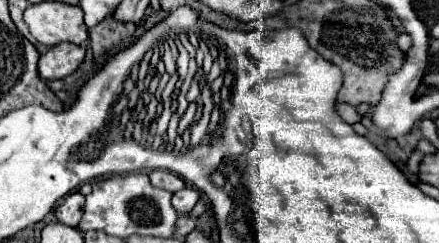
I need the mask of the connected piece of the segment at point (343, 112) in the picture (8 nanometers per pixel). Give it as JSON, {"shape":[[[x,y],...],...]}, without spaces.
{"shape":[[[338,104],[338,106],[336,106],[336,112],[338,112],[340,118],[342,118],[344,122],[348,122],[348,124],[356,124],[356,122],[362,120],[362,116],[358,114],[358,110],[356,110],[354,106],[350,106],[350,104]]]}

